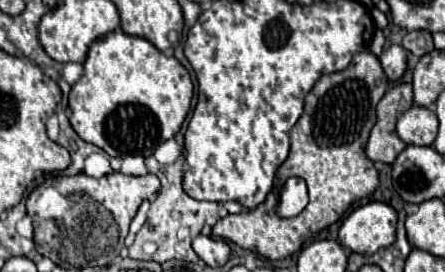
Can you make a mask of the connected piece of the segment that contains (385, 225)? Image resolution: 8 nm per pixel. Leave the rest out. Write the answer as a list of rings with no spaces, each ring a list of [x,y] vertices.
[[[368,202],[350,212],[342,222],[338,240],[352,252],[370,256],[378,248],[386,248],[396,240],[398,214],[384,202]]]

